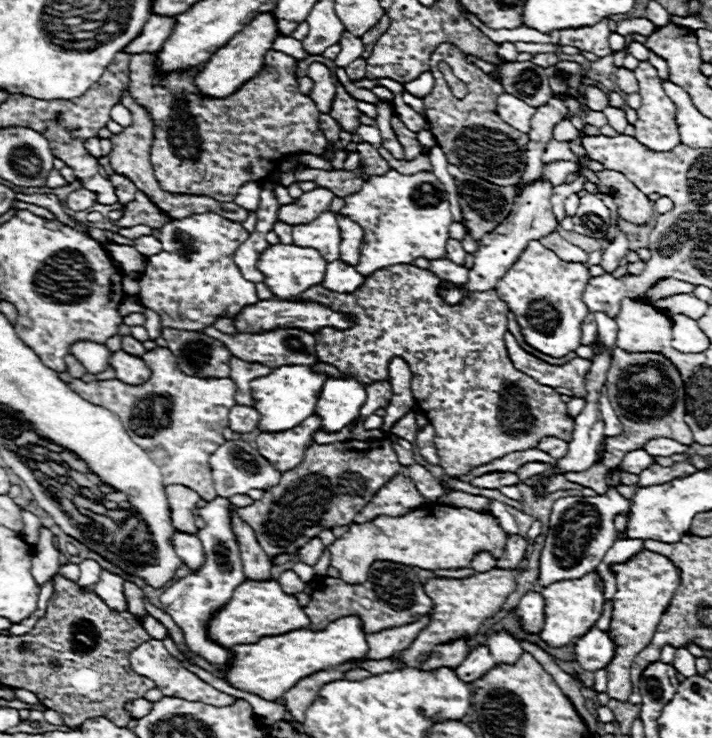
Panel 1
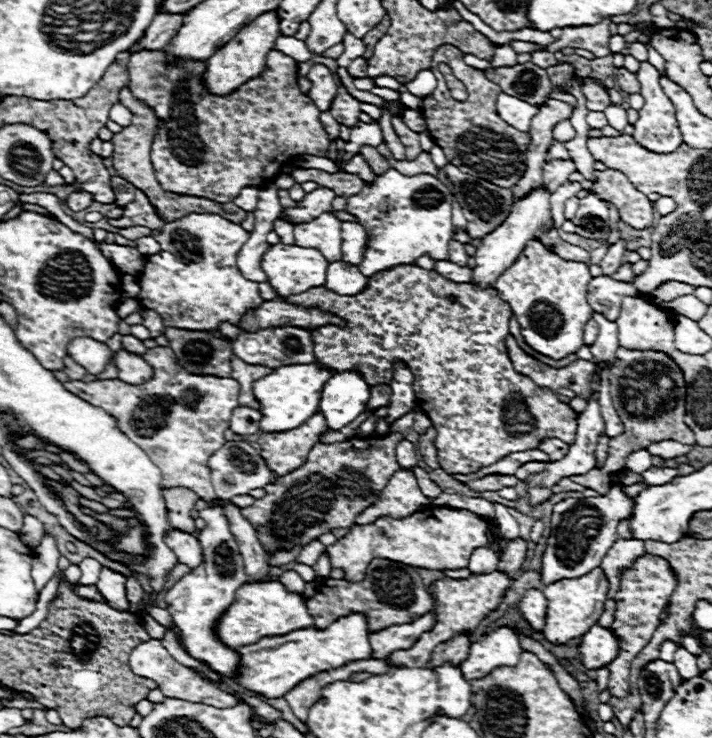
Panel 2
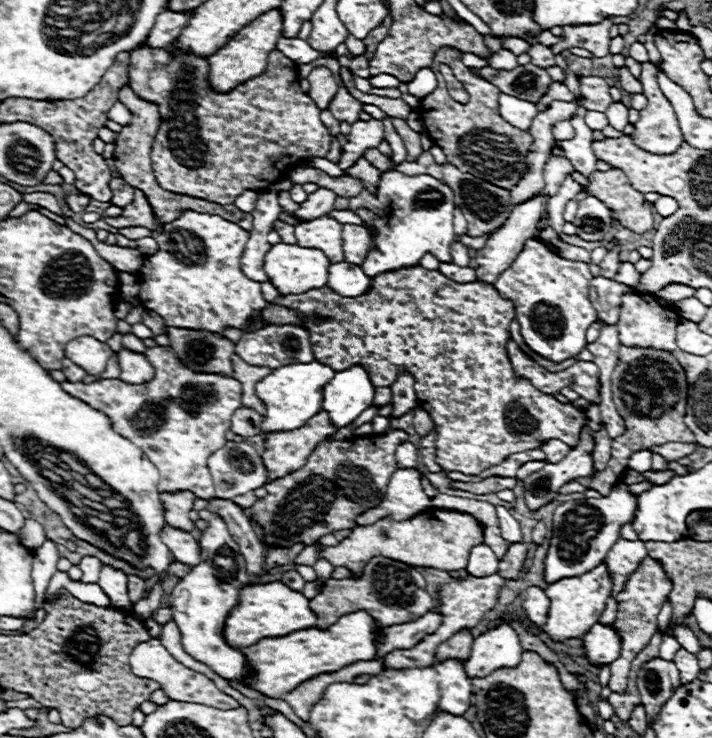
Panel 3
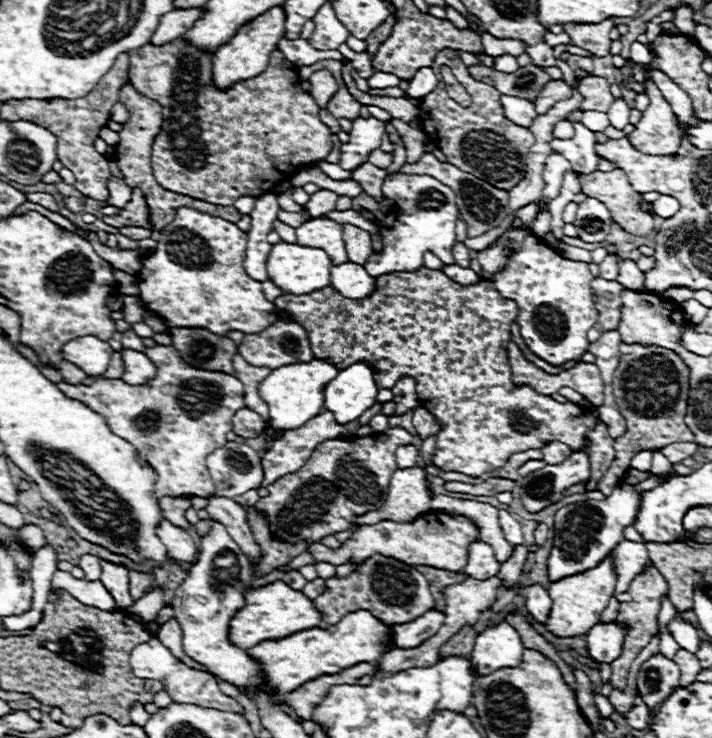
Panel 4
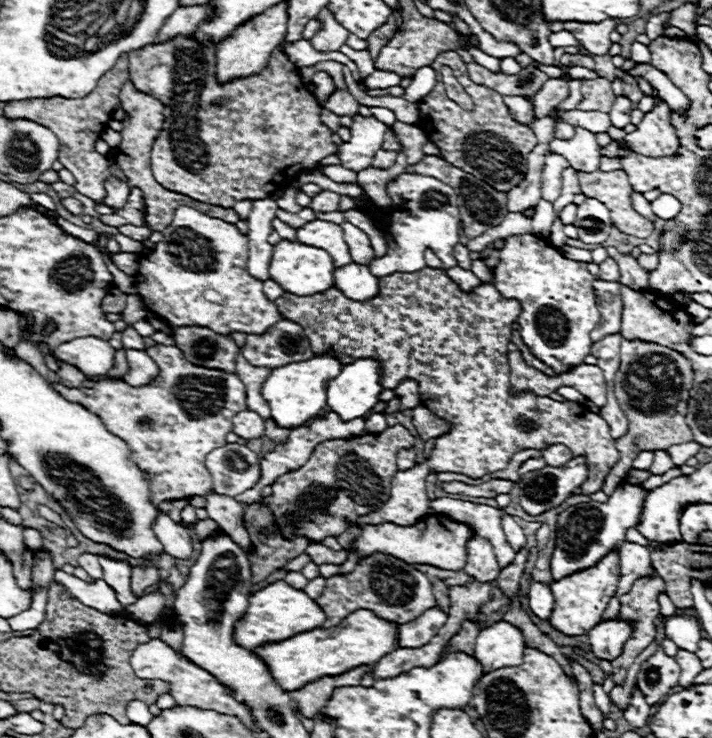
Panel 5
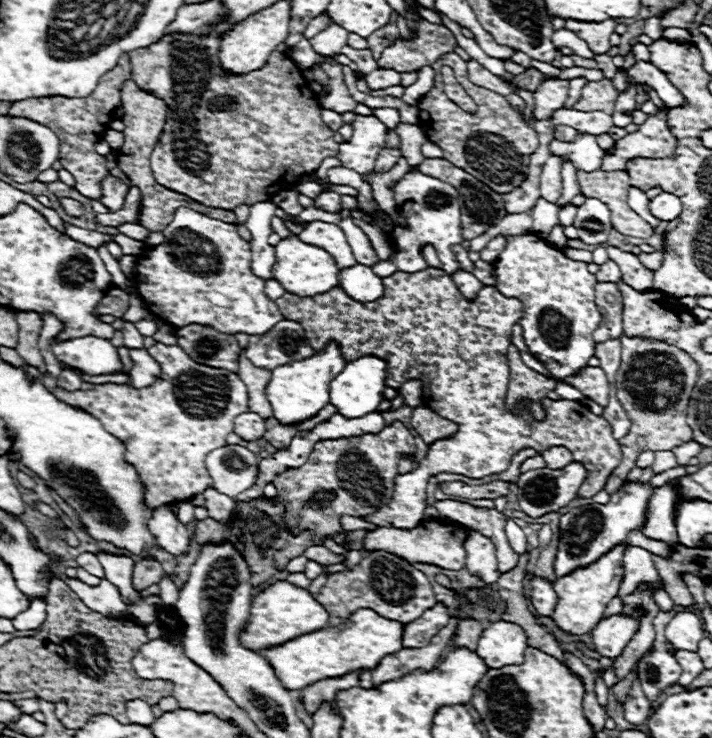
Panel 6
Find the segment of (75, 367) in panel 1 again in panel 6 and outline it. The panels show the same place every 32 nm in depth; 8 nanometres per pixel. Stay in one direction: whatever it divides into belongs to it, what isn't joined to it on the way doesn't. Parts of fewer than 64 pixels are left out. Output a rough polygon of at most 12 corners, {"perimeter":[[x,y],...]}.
{"perimeter":[[62,368],[60,386],[80,390],[82,376],[74,368]]}

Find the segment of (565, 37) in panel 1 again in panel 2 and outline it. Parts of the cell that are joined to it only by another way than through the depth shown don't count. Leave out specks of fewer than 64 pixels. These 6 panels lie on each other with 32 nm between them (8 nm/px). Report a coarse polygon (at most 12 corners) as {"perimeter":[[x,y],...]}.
{"perimeter":[[610,20],[596,26],[562,28],[554,52],[582,48],[602,58],[610,54]]}

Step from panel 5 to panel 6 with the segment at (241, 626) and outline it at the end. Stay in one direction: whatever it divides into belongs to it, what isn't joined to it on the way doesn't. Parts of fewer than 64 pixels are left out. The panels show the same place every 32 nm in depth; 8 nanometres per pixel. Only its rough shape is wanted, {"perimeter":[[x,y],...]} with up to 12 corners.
{"perimeter":[[284,580],[252,598],[240,642],[278,646],[326,628],[328,612]]}

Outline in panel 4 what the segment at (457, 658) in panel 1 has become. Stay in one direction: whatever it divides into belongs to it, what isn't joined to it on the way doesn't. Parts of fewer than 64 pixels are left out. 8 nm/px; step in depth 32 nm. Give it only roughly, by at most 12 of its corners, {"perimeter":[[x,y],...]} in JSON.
{"perimeter":[[464,626],[440,646],[440,660],[452,654],[470,658],[474,628]]}

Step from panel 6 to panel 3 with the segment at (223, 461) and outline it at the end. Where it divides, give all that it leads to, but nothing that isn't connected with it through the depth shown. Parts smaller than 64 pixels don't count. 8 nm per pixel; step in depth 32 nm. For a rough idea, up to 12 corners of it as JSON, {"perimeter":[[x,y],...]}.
{"perimeter":[[226,442],[208,458],[216,498],[268,480],[258,452]]}

